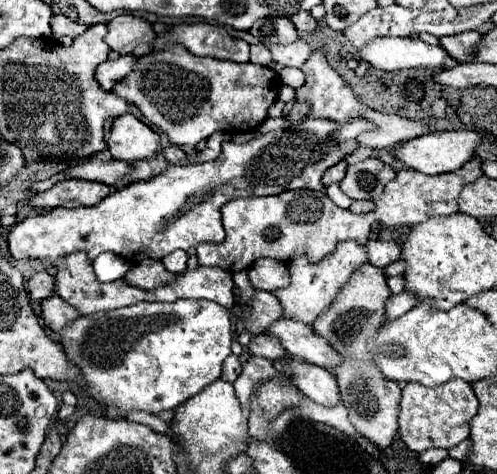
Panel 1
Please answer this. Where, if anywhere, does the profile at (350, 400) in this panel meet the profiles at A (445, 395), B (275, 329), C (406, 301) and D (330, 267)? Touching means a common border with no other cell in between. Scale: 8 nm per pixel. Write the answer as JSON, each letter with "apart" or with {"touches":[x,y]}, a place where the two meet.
{"A":{"touches":[398,414]},"B":{"touches":[330,345]},"C":{"touches":[385,307]},"D":{"touches":[339,293]}}

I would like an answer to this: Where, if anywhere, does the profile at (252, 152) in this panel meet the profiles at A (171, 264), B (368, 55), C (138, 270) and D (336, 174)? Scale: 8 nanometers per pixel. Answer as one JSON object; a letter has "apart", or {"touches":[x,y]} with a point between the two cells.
{"A":{"touches":[173,251]},"B":"apart","C":{"touches":[144,260]},"D":{"touches":[333,165]}}

